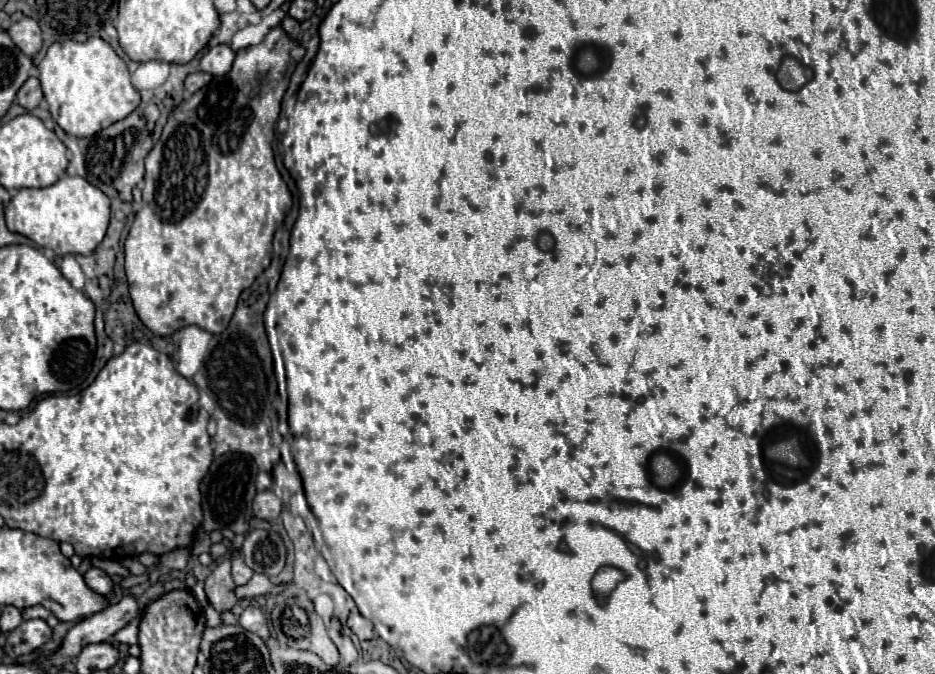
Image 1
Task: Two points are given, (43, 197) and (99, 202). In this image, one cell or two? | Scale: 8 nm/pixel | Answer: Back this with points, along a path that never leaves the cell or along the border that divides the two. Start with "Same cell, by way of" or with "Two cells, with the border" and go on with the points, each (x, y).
Same cell, by way of (66, 223), (103, 212)

